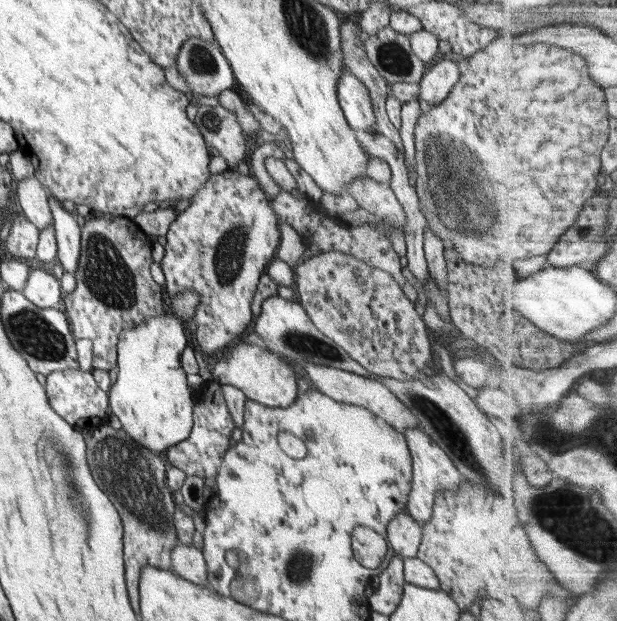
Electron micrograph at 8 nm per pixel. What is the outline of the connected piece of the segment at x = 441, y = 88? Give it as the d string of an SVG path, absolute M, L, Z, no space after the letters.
M447 57L444 61L428 65L418 89L418 98L430 105L443 102L460 77L459 65Z

